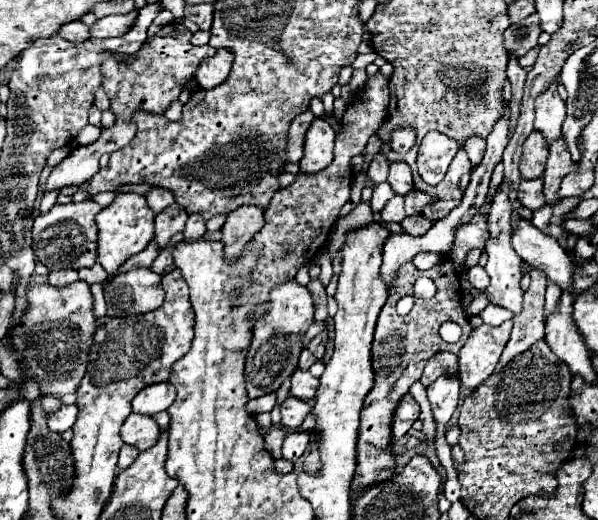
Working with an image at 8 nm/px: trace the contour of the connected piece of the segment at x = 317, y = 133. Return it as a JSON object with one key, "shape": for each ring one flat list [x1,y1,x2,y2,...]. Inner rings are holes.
{"shape":[[316,118,312,128,308,128,308,136,304,142,304,156,300,160,302,172,318,172,332,162,334,148,334,130,324,118]]}

